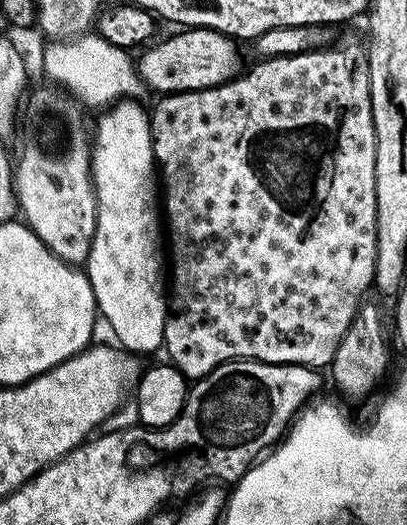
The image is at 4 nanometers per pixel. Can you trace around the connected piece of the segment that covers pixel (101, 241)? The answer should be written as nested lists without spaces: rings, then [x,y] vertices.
[[[122,99],[101,114],[103,116],[98,121],[98,133],[92,137],[92,174],[95,195],[98,198],[98,218],[96,219],[96,231],[94,232],[94,242],[90,248],[90,257],[86,260],[84,272],[90,278],[90,286],[94,288],[94,299],[96,309],[99,314],[106,316],[106,321],[110,324],[112,332],[118,336],[117,344],[121,348],[135,354],[154,353],[163,348],[164,327],[166,326],[166,315],[168,312],[168,301],[164,296],[164,289],[158,286],[158,280],[164,277],[164,253],[158,250],[158,221],[160,225],[160,185],[156,180],[156,162],[154,159],[154,141],[150,137],[150,118],[147,110],[142,110],[141,104],[137,100]]]

